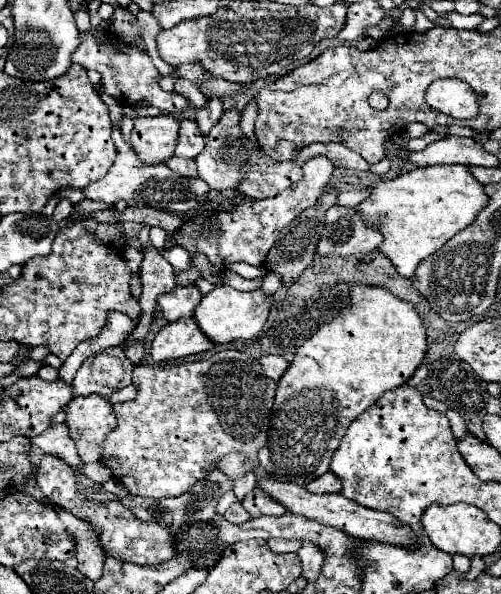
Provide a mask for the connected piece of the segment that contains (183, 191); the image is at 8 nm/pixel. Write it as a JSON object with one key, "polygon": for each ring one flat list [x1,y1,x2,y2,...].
{"polygon":[[119,124,112,126,111,138,116,146,117,156,113,166,109,168,109,172,103,176,103,180,97,180,93,184,89,184,89,188,85,188,85,198,91,200,101,200,107,204,115,204,117,198,125,200,127,204,147,204,159,210,169,210,169,212,187,212,187,206,193,206,193,198,197,200,197,206,207,206,211,200,207,198,209,194,209,186,207,182,203,182,201,178,185,178,179,176,177,172,173,172,171,168,167,168,163,162,161,164,145,164,139,160,137,152,133,152,133,148,123,142,123,137]]}

